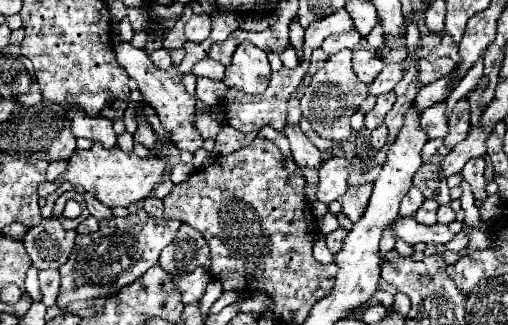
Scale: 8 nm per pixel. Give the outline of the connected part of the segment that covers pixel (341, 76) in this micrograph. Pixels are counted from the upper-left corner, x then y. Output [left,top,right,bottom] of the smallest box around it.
[300,50,368,142]

